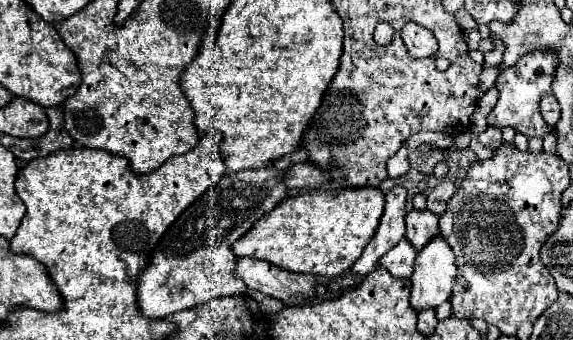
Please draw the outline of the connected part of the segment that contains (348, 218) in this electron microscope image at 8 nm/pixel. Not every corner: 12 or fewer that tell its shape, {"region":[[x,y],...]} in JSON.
{"region":[[377,187],[291,195],[235,241],[337,277],[375,235]]}

